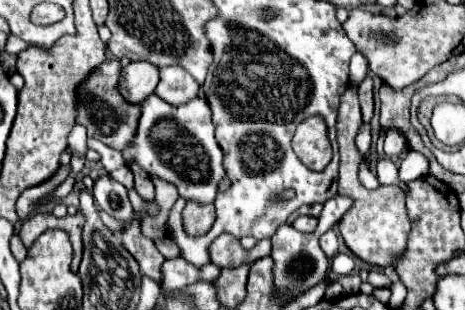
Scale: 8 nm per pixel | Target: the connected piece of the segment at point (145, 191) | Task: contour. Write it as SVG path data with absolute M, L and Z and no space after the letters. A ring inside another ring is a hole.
M131 163L129 167L131 167L133 175L135 175L135 191L137 191L145 201L153 201L153 197L155 197L155 187L153 187L151 177L149 177L147 173L143 173L143 171L139 169L139 165L135 165L135 163Z

